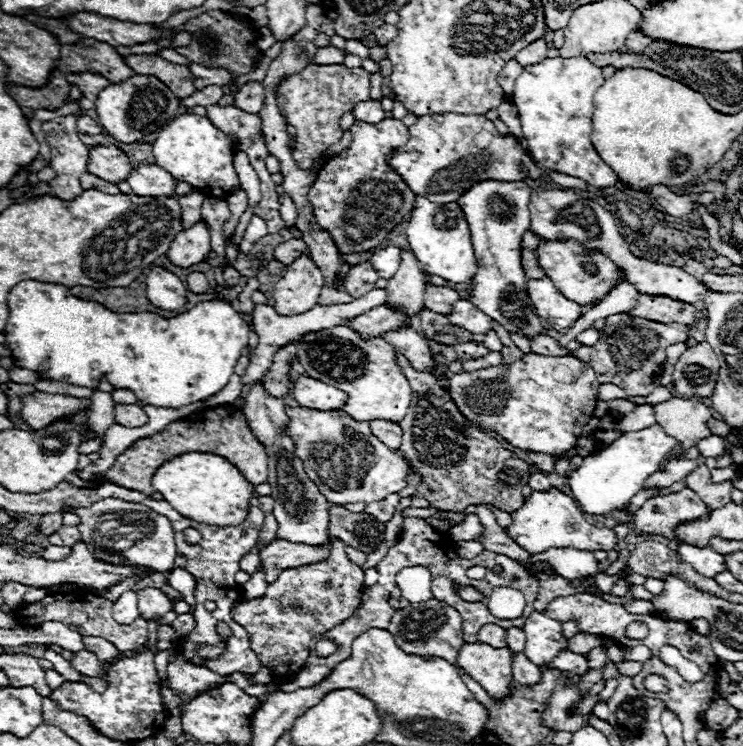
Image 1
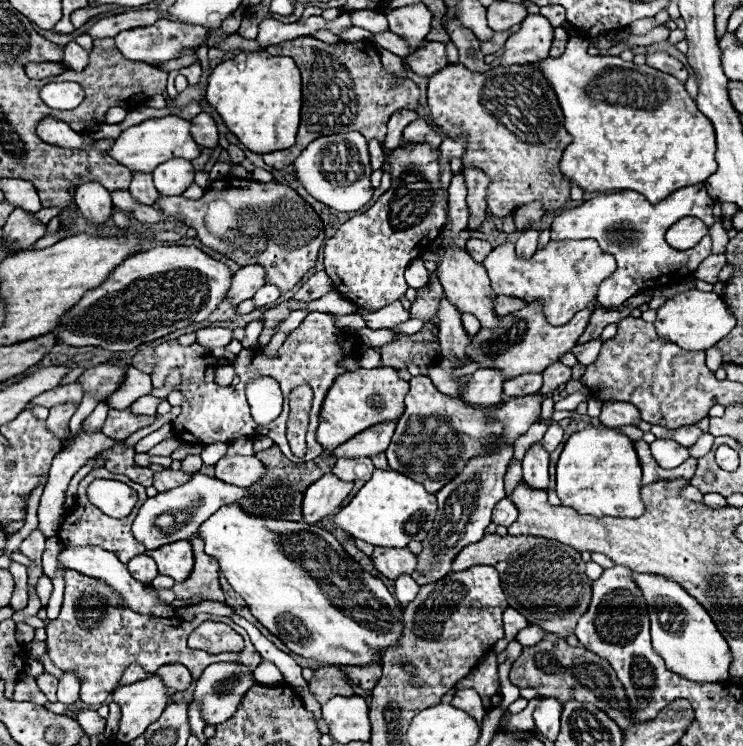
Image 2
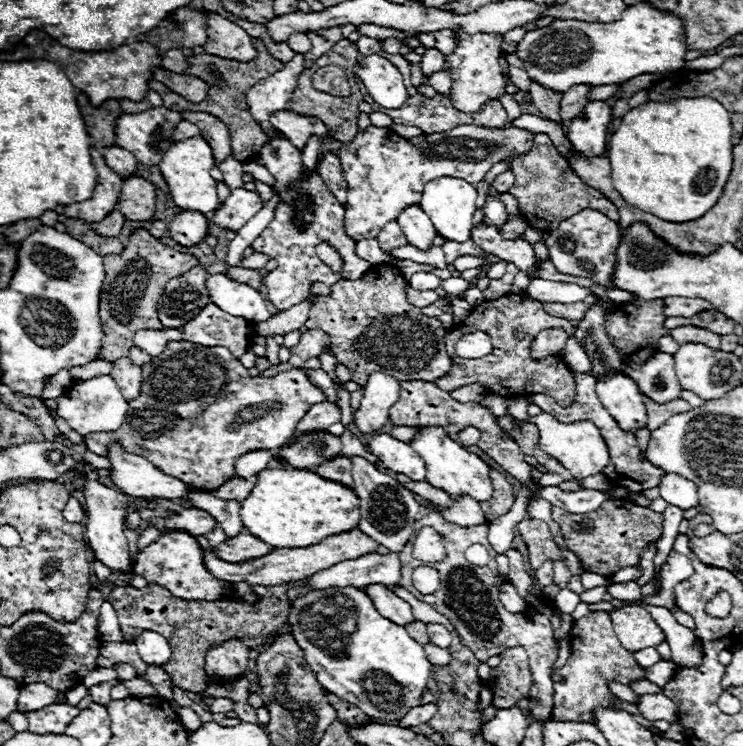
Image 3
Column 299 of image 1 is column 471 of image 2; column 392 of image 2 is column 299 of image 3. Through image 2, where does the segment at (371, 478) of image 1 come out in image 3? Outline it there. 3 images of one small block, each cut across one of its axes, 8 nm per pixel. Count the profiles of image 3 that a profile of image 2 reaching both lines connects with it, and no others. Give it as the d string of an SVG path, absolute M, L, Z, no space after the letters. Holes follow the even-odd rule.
M314 430L304 436L290 438L284 446L278 448L276 456L288 468L314 470L324 460L342 456L342 440L328 430Z

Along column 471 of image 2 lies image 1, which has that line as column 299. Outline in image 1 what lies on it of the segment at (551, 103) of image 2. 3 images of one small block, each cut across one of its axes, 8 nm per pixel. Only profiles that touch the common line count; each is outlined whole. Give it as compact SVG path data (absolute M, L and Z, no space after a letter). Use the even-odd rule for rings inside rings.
M310 64L302 68L298 74L292 74L284 78L276 90L278 106L284 116L284 120L296 128L298 138L296 138L296 148L294 148L294 160L302 170L308 170L312 162L326 152L326 148L342 138L342 128L338 124L340 116L344 112L350 112L358 102L364 102L370 98L370 74L364 68L346 68L342 64Z

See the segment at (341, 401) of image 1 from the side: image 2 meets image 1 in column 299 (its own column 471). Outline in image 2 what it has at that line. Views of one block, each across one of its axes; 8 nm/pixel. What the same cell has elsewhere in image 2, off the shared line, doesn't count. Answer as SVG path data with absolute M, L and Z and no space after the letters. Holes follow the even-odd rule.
M476 370L472 378L466 382L464 392L460 394L462 400L482 406L492 406L502 402L502 372L500 370Z

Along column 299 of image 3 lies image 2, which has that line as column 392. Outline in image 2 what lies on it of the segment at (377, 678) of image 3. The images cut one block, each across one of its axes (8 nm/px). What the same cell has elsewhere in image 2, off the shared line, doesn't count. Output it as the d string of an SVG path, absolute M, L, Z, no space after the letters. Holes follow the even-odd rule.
M238 504L222 506L206 522L198 536L204 540L204 550L218 560L220 572L230 586L246 600L252 614L274 636L304 656L322 664L368 664L370 658L388 646L394 646L402 634L402 608L388 592L380 578L362 570L326 530L304 522L252 516Z

